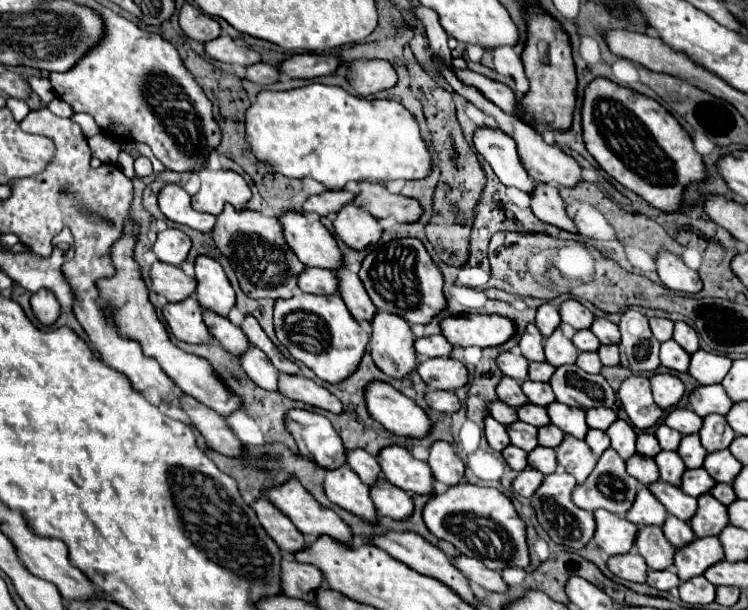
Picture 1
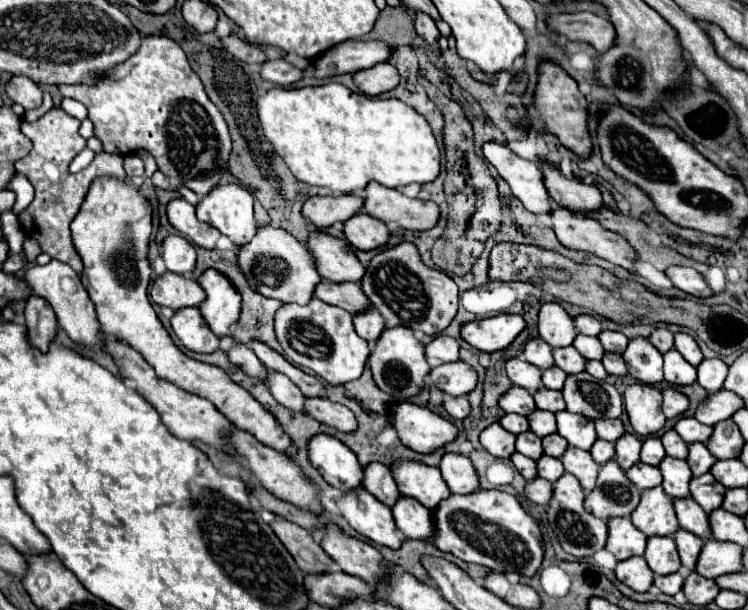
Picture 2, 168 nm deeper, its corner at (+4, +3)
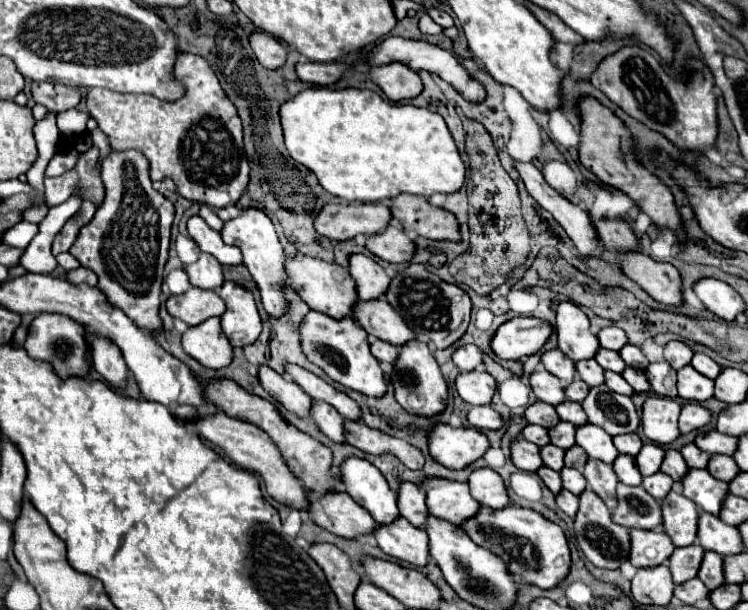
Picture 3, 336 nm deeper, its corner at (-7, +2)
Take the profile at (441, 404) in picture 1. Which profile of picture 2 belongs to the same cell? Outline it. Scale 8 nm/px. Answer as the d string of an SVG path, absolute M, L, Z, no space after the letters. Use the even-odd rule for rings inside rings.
M444 396L444 402L442 402L444 410L452 416L452 418L466 418L470 414L470 404L468 404L468 398L466 396Z

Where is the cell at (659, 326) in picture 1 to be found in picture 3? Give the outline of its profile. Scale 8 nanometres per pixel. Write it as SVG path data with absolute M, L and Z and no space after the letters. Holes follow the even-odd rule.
M669 341L669 343L665 345L665 361L667 361L675 371L679 371L679 369L683 369L685 365L689 365L689 363L691 363L691 357L693 357L693 351L691 351L685 343L681 343L681 341Z

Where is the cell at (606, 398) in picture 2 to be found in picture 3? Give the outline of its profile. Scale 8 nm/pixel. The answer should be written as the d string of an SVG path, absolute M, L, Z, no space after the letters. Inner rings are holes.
M607 385L591 387L591 393L581 405L589 417L589 423L599 425L611 437L635 433L639 427L639 415L633 401L611 391Z

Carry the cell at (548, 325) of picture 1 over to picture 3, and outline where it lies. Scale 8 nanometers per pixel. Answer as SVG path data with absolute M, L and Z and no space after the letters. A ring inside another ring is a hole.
M569 301L557 309L557 337L559 349L573 361L593 359L601 347L597 335L589 329L587 315Z

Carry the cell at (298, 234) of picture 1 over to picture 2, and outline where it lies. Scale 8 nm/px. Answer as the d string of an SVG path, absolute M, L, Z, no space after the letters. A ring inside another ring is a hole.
M318 232L316 236L308 236L306 248L314 256L314 266L324 280L358 282L364 276L364 266L346 240Z

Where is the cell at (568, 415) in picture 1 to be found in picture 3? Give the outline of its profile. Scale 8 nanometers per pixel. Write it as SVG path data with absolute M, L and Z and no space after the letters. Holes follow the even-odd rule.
M591 423L583 425L583 429L577 429L577 445L583 447L591 459L599 459L607 465L613 465L619 455L611 435Z

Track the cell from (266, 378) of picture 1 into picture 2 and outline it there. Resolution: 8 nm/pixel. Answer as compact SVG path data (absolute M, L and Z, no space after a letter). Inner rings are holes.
M268 370L266 372L266 378L264 378L264 384L266 388L270 390L270 394L286 408L290 410L300 410L304 412L304 394L300 392L300 388L296 388L296 384L290 382L288 376L280 374L280 372L274 372L274 370Z

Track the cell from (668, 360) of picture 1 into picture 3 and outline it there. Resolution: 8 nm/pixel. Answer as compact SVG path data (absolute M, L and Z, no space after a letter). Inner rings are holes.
M691 365L679 369L677 373L677 387L679 387L679 397L685 401L707 401L709 397L713 397L713 389L715 383L707 377L703 377L701 373L695 373L695 369L691 369Z

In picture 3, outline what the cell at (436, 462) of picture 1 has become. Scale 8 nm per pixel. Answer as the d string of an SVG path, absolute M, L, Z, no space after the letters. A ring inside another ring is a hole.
M475 469L469 477L469 487L471 495L485 507L505 509L511 503L501 475L493 469Z

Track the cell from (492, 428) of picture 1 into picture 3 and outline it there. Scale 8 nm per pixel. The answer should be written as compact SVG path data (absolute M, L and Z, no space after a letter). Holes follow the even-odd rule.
M515 439L511 443L511 459L517 469L535 473L539 467L543 467L543 459L539 457L539 447L531 445L525 439Z

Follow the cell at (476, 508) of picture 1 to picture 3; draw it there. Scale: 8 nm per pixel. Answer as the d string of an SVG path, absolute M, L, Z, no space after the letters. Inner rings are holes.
M509 505L503 511L481 507L479 515L463 523L463 531L473 537L473 541L485 549L495 551L497 557L507 561L511 573L517 581L537 585L541 589L555 589L569 575L571 551L563 529L533 509L521 509Z

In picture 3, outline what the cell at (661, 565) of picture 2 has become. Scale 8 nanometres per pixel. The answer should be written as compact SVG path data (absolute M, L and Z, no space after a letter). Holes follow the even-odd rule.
M689 545L687 549L675 549L675 553L669 557L669 569L673 573L673 583L681 585L693 577L697 577L697 571L701 567L705 549L701 545Z

